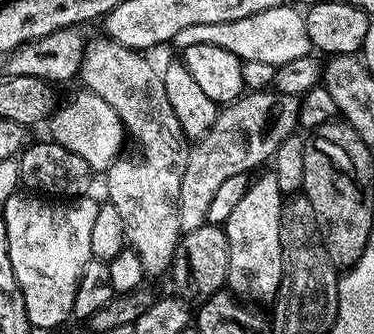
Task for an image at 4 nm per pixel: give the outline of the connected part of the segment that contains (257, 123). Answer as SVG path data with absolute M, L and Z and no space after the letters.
M273 89L249 91L242 94L236 101L224 106L217 114L215 123L212 124L207 135L198 138L190 146L187 169L181 179L181 193L178 203L179 225L182 234L198 230L207 223L207 209L211 205L212 197L219 191L224 180L231 179L234 175L247 175L254 172L255 168L265 161L270 162L282 145L283 141L294 134L300 124L300 100L286 93L279 93Z

